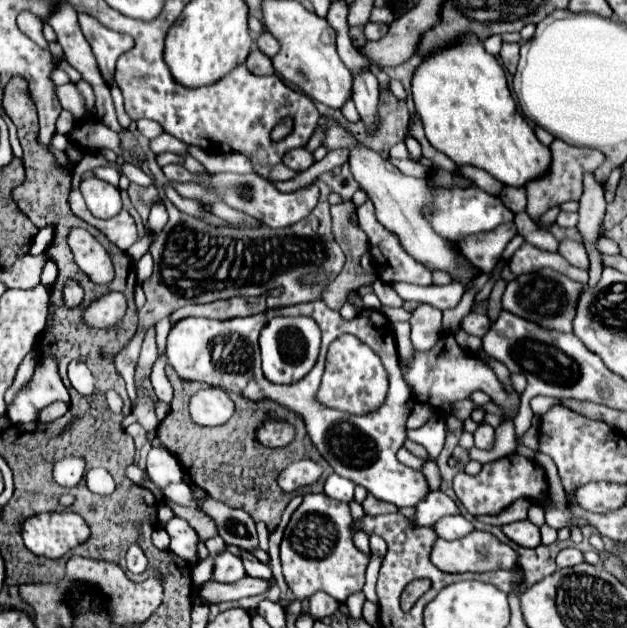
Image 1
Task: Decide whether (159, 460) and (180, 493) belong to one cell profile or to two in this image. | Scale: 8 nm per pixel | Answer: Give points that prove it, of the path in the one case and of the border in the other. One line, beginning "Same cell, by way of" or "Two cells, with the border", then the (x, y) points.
Two cells, with the border (163, 494), (164, 491), (166, 491), (166, 489), (170, 487), (170, 485), (180, 484), (183, 482)

